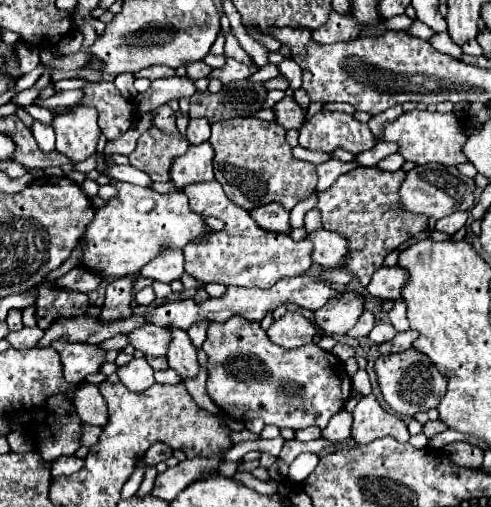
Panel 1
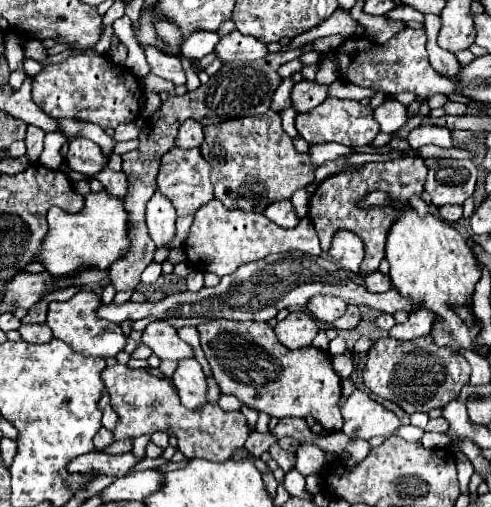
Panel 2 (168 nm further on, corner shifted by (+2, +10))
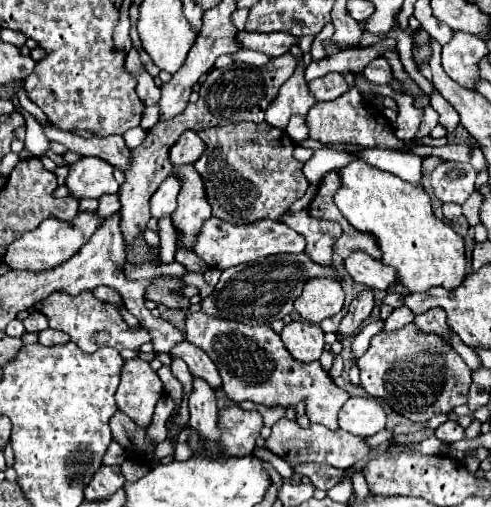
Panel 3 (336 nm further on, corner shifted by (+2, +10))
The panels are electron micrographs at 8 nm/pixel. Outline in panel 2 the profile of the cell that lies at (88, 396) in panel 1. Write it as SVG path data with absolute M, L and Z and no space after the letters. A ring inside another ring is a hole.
M103 390L103 394L101 394L99 408L101 408L101 412L103 412L103 426L105 426L107 430L113 430L113 428L115 428L115 422L117 422L117 414L115 414L115 410L111 408L109 396L107 396L105 390Z

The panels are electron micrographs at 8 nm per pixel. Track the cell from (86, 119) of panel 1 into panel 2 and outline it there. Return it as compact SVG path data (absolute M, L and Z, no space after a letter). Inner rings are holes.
M79 134L69 140L69 152L65 160L71 170L89 174L89 178L93 178L93 174L107 164L107 158L101 154L101 148Z

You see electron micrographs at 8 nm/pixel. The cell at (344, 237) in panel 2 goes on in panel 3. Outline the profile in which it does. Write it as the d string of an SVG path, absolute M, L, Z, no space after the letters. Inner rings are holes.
M357 252L349 256L349 260L345 260L345 268L355 282L361 282L375 290L387 292L393 284L399 284L395 268L389 268L379 260L365 256L365 252Z

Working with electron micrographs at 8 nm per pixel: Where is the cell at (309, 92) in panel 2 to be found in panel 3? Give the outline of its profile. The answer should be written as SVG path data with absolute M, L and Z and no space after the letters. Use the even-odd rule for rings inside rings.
M333 72L333 74L327 74L323 78L309 82L309 90L317 100L335 100L349 90L349 84L345 82L343 74Z

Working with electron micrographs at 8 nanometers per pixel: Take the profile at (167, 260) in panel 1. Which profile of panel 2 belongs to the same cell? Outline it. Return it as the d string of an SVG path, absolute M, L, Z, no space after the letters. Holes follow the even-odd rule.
M155 192L147 202L147 230L157 248L171 248L175 240L175 208L161 192Z

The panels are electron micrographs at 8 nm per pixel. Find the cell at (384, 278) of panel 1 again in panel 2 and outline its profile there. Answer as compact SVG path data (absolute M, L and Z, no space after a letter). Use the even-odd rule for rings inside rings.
M371 272L367 278L365 278L365 286L369 292L385 292L385 290L391 290L393 288L393 282L391 282L391 276L389 274L383 274L383 272Z

